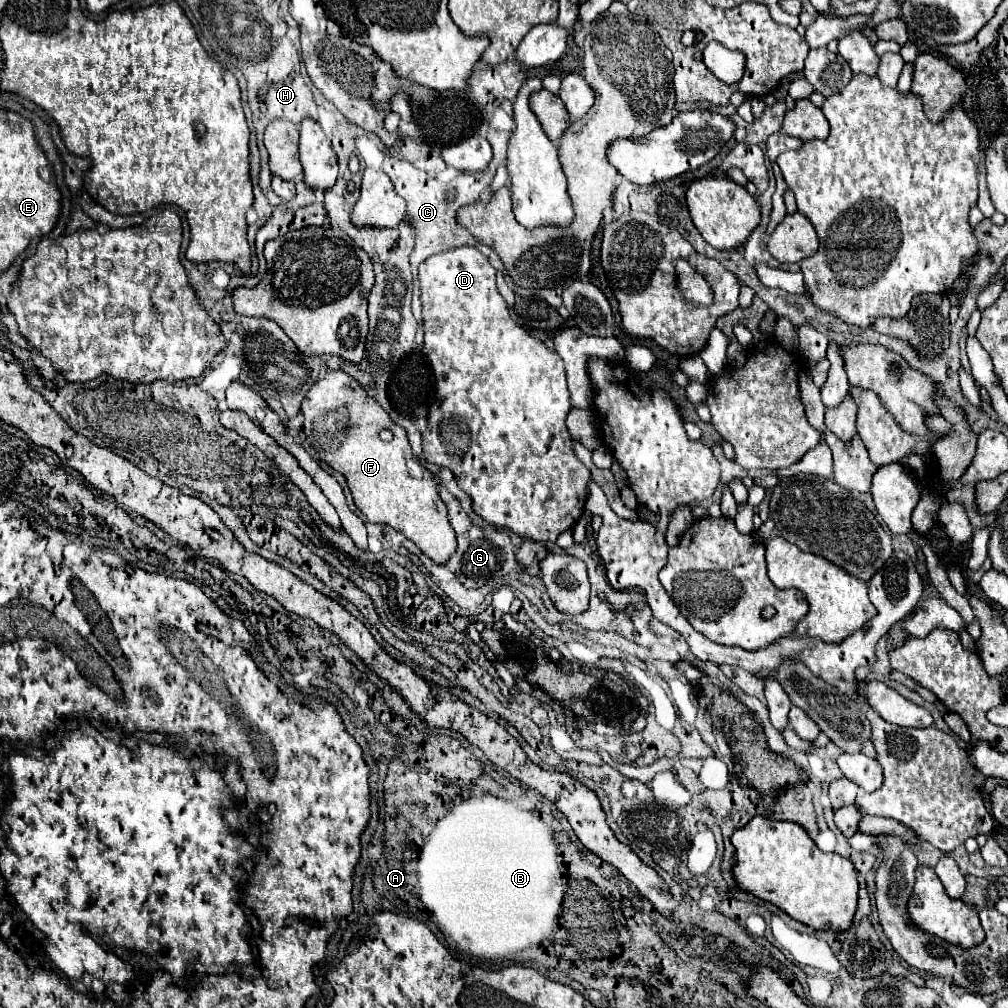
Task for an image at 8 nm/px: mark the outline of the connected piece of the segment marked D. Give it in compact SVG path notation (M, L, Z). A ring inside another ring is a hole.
M460 247L452 251L444 251L440 255L432 255L418 267L418 279L420 279L420 301L422 301L422 329L424 329L424 355L432 367L432 373L436 377L436 397L438 405L428 411L428 429L422 433L422 451L428 463L434 463L438 467L448 467L462 491L466 491L472 499L472 509L476 515L480 515L486 523L494 527L508 529L516 533L522 539L530 539L534 543L546 545L548 541L554 543L556 537L562 531L568 531L574 527L574 523L580 519L584 511L584 503L588 497L588 483L592 481L590 471L584 467L584 463L574 455L572 437L566 429L566 415L570 411L570 393L566 385L566 369L564 361L556 351L550 351L542 341L534 339L528 331L524 331L512 317L506 307L506 301L496 289L496 269L484 259L484 255L476 247Z

